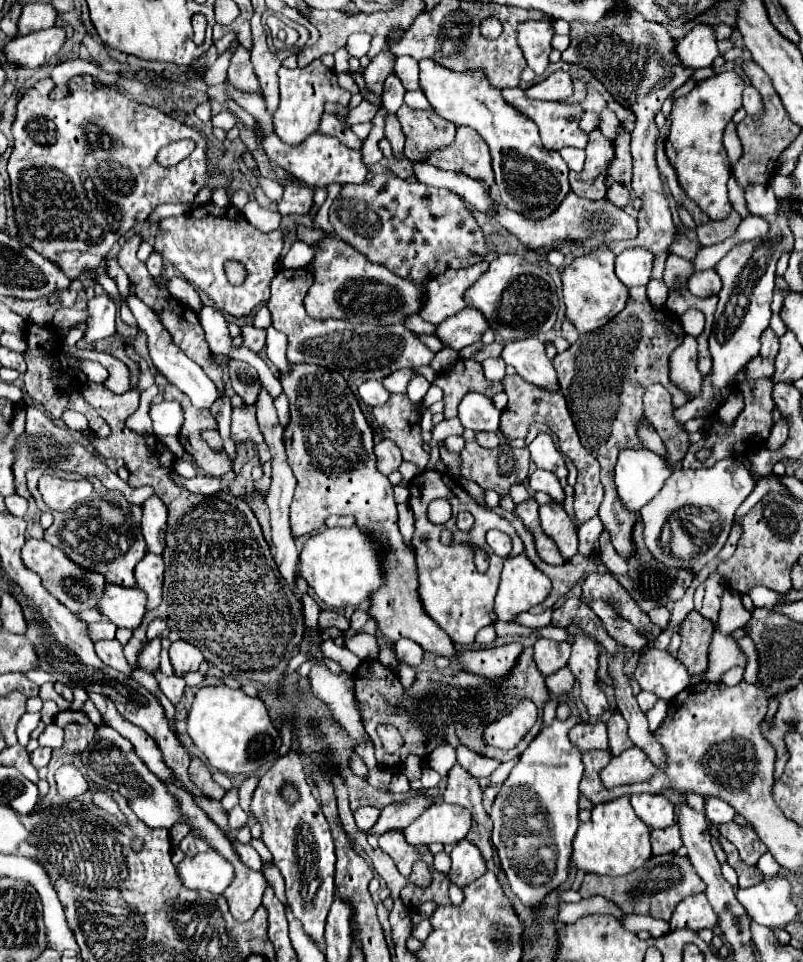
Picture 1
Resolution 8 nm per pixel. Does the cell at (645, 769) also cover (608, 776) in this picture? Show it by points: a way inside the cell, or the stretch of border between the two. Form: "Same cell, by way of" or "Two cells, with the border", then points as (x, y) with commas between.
Same cell, by way of (626, 769)

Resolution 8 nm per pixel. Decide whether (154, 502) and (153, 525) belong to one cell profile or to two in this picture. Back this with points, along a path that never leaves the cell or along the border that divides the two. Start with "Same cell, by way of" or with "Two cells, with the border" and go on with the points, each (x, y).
Same cell, by way of (160, 514)

